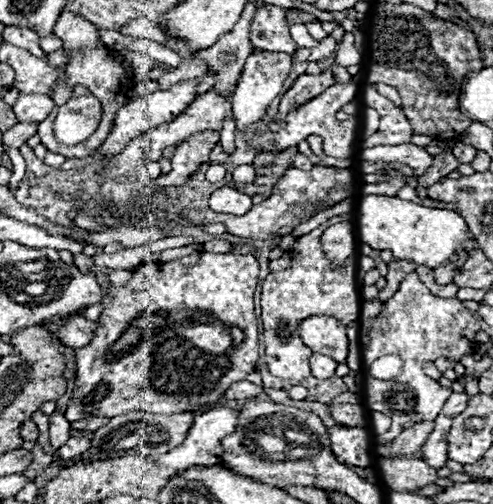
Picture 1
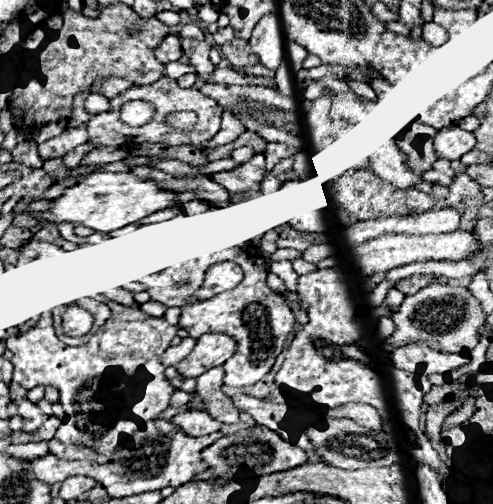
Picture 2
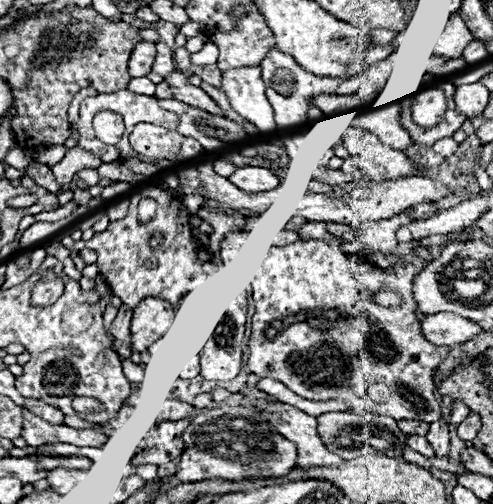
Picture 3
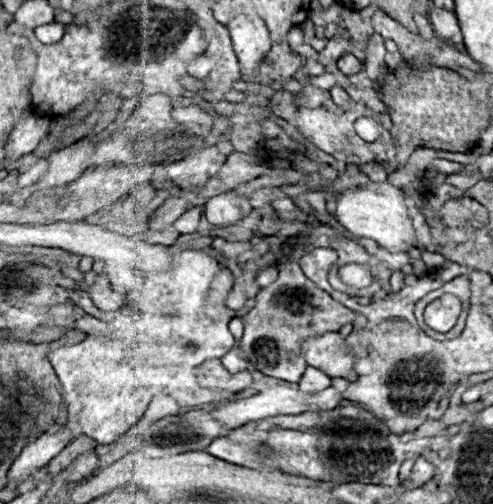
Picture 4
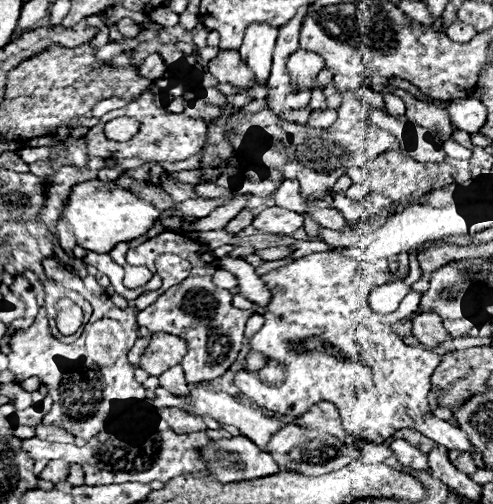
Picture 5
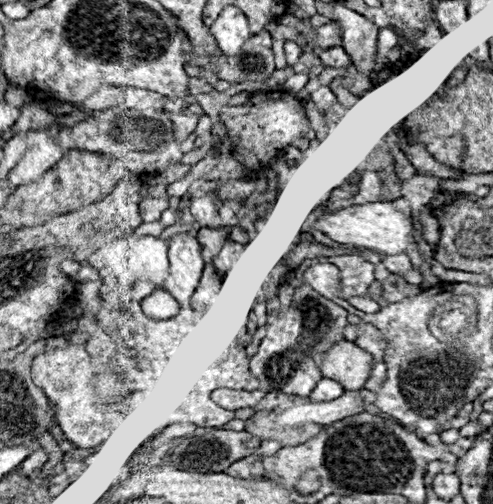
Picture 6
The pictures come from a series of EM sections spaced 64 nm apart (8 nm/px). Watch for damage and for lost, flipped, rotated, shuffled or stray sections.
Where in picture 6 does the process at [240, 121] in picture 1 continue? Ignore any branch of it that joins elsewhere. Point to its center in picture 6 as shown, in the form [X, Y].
[231, 29]

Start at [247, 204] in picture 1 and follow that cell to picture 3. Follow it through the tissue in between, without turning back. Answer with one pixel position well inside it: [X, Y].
[253, 179]

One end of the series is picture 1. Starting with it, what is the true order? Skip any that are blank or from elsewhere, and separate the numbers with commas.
1, 3, 2, 5, 4, 6

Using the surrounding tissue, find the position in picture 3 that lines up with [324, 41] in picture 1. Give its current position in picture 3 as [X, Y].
[185, 53]

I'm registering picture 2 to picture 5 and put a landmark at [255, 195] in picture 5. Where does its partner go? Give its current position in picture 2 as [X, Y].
[272, 170]

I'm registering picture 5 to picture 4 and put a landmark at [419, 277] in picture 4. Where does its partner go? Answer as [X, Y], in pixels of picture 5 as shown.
[83, 276]

